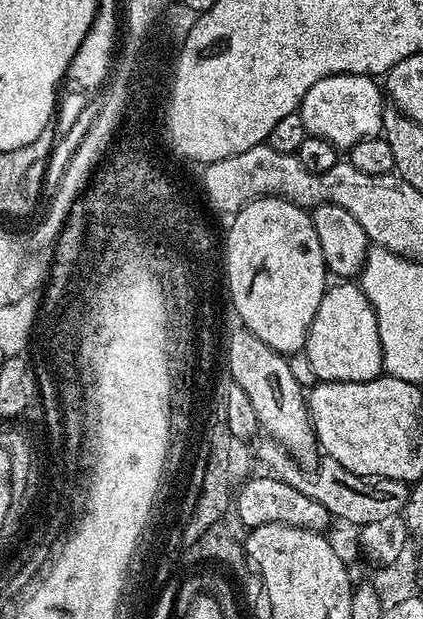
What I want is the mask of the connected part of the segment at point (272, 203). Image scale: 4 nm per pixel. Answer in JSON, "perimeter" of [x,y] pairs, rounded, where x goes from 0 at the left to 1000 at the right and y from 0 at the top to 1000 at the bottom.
{"perimeter":[[[626,317],[612,323],[598,323],[582,330],[565,342],[551,344],[544,370],[530,380],[530,423],[534,428],[534,459],[548,468],[548,478],[556,485],[558,499],[565,501],[563,517],[579,535],[605,540],[615,553],[634,553],[643,565],[669,572],[693,572],[721,564],[728,533],[738,527],[738,514],[747,514],[747,501],[757,494],[757,481],[771,473],[775,464],[775,441],[766,410],[757,404],[757,384],[747,384],[747,372],[733,357],[733,342],[721,336],[700,333],[678,323],[664,323],[660,317]]]}

